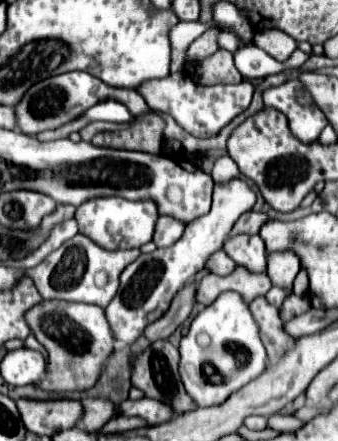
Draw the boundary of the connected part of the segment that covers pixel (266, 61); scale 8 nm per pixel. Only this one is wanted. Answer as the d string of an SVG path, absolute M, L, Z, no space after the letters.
M237 34L235 38L239 40L241 46L237 48L237 52L233 52L233 62L235 62L235 68L241 72L241 76L247 80L259 80L289 68L299 68L309 58L307 52L295 50L287 62L277 62L265 50L261 50L253 40L241 40L241 36Z

